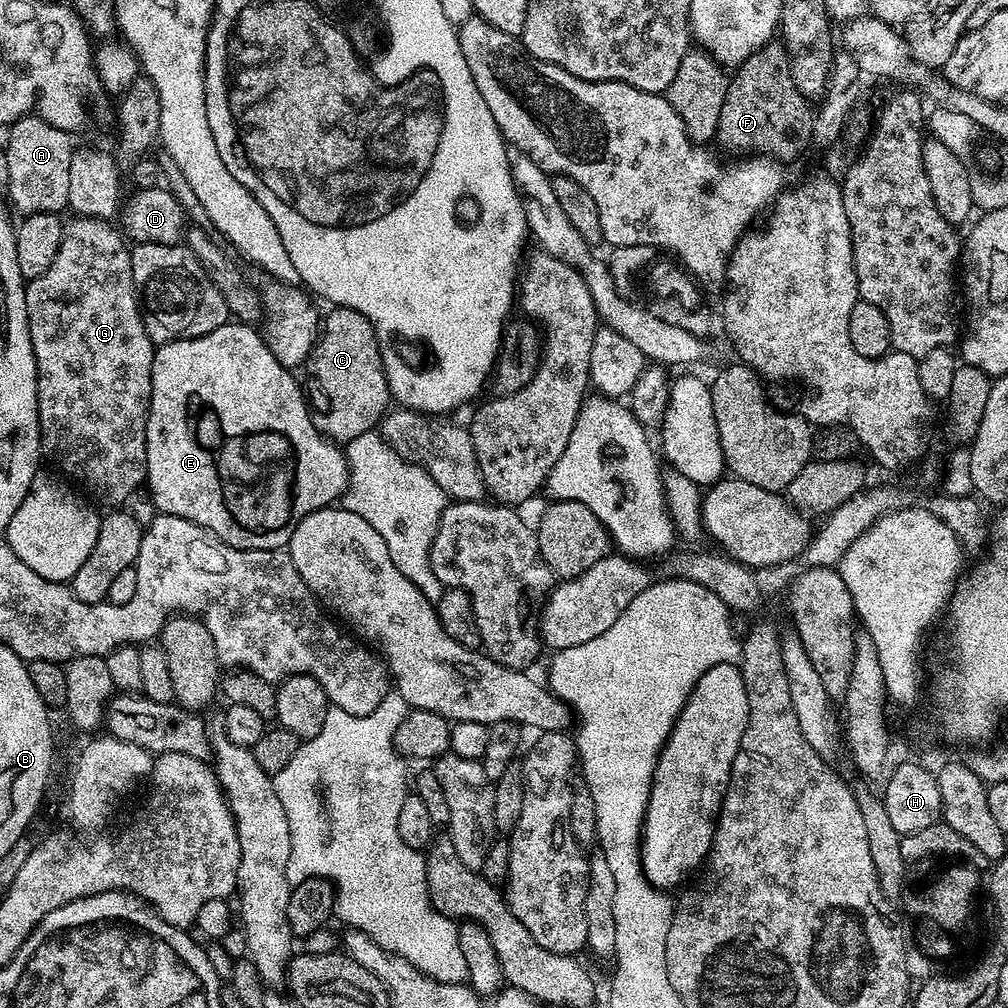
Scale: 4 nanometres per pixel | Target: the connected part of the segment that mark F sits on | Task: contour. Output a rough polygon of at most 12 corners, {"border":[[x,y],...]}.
{"border":[[769,42],[735,65],[714,140],[785,162],[813,105]]}

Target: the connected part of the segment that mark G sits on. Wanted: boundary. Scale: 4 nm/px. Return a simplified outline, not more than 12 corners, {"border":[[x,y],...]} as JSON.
{"border":[[107,219],[24,290],[45,457],[97,505],[148,475],[156,346]]}

